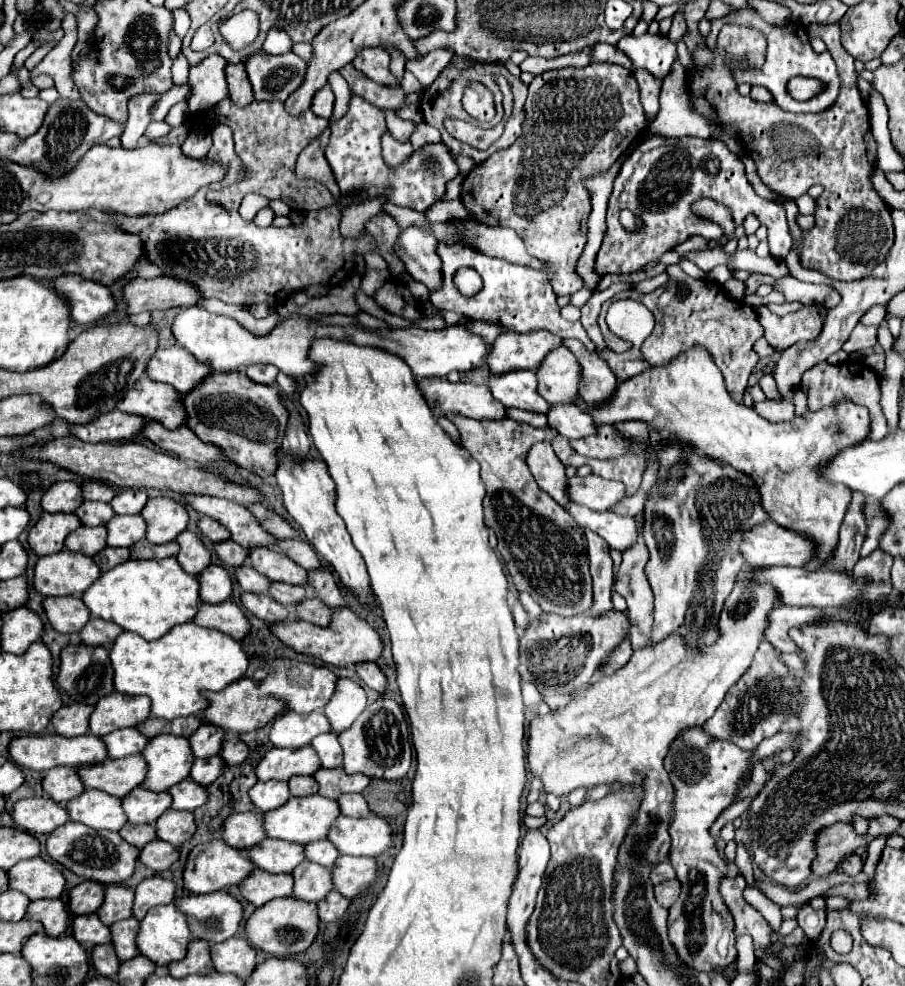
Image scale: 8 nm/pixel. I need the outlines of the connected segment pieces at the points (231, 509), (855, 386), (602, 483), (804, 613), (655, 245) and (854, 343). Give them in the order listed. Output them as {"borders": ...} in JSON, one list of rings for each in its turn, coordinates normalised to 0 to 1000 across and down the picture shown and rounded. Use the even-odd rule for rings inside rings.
{"borders":[[[[207,502],[204,506],[207,512],[222,522],[233,522],[246,530],[255,539],[255,547],[266,555],[297,555],[306,551],[306,547],[288,534],[288,530],[271,512],[229,502]]],[[[934,366],[934,368],[925,368],[925,370],[905,368],[905,370],[896,372],[885,382],[883,395],[892,399],[894,417],[905,417],[907,413],[920,413],[923,409],[927,409],[931,405],[938,405],[940,409],[947,409],[947,411],[958,413],[960,415],[960,423],[962,423],[962,437],[960,437],[960,441],[956,445],[960,445],[960,447],[971,447],[982,437],[980,435],[980,427],[978,427],[976,417],[973,417],[973,411],[971,411],[971,403],[973,403],[971,382],[954,366]]],[[[660,482],[627,486],[629,506],[633,510],[653,514],[655,518],[673,518],[675,512],[691,506],[691,494],[684,488],[673,488]]],[[[856,616],[852,622],[850,622],[850,632],[845,636],[845,650],[850,650],[856,660],[861,662],[883,662],[883,658],[878,656],[878,652],[874,650],[872,646],[872,638],[874,636],[885,636],[887,632],[901,632],[901,628],[909,628],[909,620],[901,618],[901,616],[890,616],[890,618],[883,618],[883,616]]],[[[722,137],[702,149],[693,163],[688,163],[686,173],[680,182],[671,214],[671,236],[657,261],[657,277],[702,277],[766,238],[794,242],[799,238],[799,232],[792,230],[792,226],[772,222],[764,216],[764,208],[777,200],[803,208],[814,228],[819,228],[828,216],[834,216],[839,224],[850,232],[852,259],[863,263],[870,261],[874,246],[870,246],[867,212],[861,206],[843,202],[832,194],[832,190],[823,182],[823,169],[814,157],[810,157],[797,143],[788,141],[737,141]],[[688,212],[699,214],[708,222],[706,234],[693,234],[684,226],[684,216]]],[[[947,330],[940,338],[940,342],[934,346],[931,356],[934,358],[943,358],[943,356],[954,356],[960,354],[969,348],[969,332],[956,332],[956,330]]]]}

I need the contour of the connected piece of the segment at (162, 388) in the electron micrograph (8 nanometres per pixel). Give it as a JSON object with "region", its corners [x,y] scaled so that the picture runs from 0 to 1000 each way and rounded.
{"region":[[[158,380],[147,395],[129,407],[129,415],[136,419],[154,421],[160,425],[178,427],[182,433],[198,433],[202,429],[202,413],[198,413],[198,399],[182,388],[171,388]]]}

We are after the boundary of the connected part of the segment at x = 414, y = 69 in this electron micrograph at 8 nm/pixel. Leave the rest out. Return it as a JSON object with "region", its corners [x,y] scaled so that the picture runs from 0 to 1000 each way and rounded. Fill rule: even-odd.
{"region":[[[482,50],[467,58],[463,58],[463,60],[450,60],[448,70],[454,72],[463,80],[465,88],[470,88],[476,82],[481,82],[481,78],[498,62],[498,58],[501,58],[498,52]]]}

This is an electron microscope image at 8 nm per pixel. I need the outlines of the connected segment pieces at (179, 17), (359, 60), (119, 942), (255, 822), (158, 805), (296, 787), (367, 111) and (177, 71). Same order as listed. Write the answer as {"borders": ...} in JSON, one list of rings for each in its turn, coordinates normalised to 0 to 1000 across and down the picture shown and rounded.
{"borders":[[[[200,7],[200,9],[191,11],[191,17],[193,17],[193,33],[202,40],[207,29],[209,29],[209,13]]],[[[403,48],[390,60],[392,70],[401,72],[414,84],[439,86],[439,80],[430,72],[430,56],[421,48]]],[[[149,930],[136,932],[131,936],[123,938],[123,948],[125,948],[125,958],[129,962],[129,969],[134,975],[147,973],[154,969],[154,962],[149,958],[149,950],[154,944],[154,934]]],[[[275,823],[275,825],[260,825],[246,835],[246,851],[264,861],[275,861],[288,855],[295,845],[291,841],[293,825]]],[[[149,798],[140,808],[136,808],[136,820],[143,835],[171,835],[189,818],[189,806],[185,802],[171,804],[160,798]]],[[[322,788],[319,790],[322,806],[326,808],[337,808],[337,806],[348,806],[352,800],[352,794],[346,788]]],[[[397,96],[388,98],[386,113],[381,115],[381,119],[372,125],[366,125],[364,131],[366,131],[366,139],[359,151],[359,159],[370,175],[377,198],[386,198],[394,206],[403,206],[410,200],[423,198],[428,204],[436,208],[470,214],[478,206],[490,202],[494,186],[507,177],[507,167],[503,159],[494,153],[494,147],[487,143],[472,145],[463,151],[456,151],[450,163],[445,163],[436,171],[428,169],[421,156],[420,143],[428,132],[425,117],[421,111],[412,109]]],[[[198,54],[193,58],[193,64],[191,64],[191,80],[193,80],[193,86],[200,86],[200,84],[207,84],[207,74],[209,74],[209,62],[202,54]]]]}

